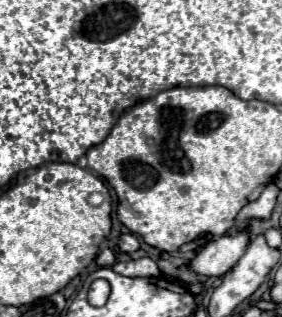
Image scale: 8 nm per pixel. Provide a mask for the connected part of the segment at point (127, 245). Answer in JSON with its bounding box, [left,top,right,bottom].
[119,233,139,253]

